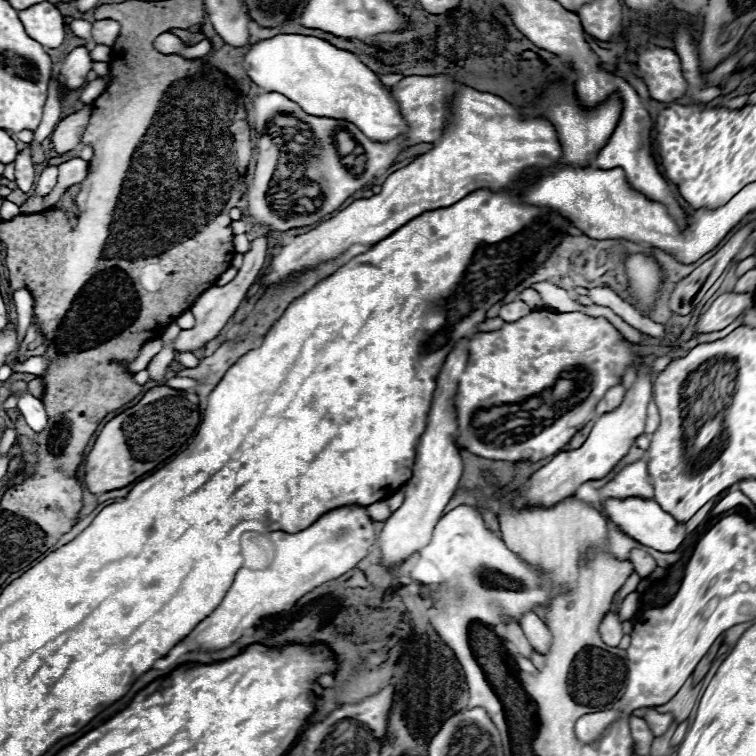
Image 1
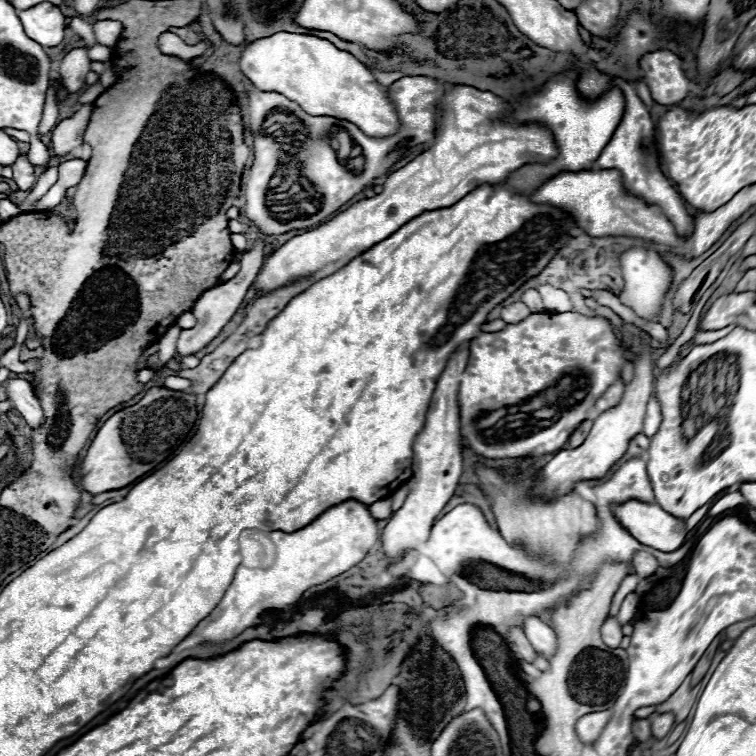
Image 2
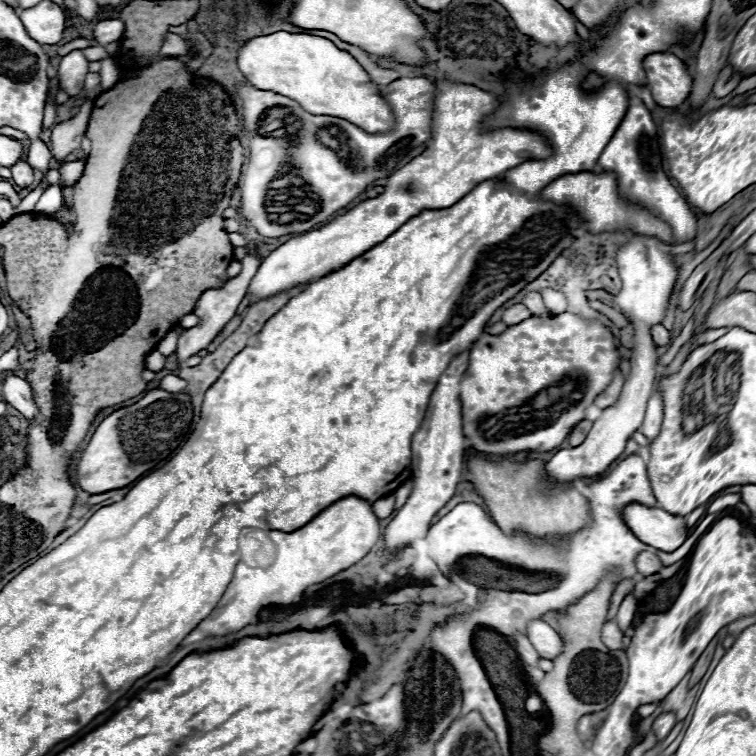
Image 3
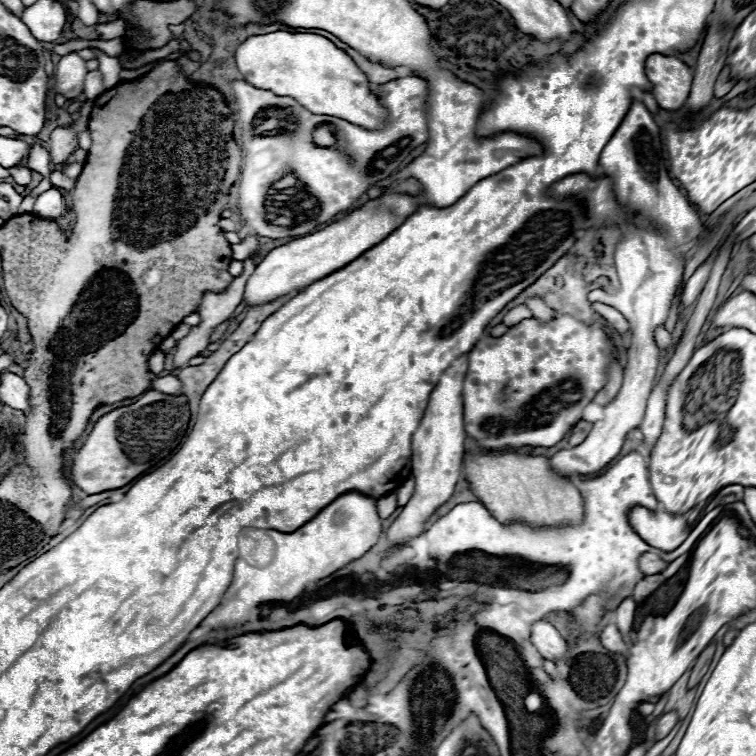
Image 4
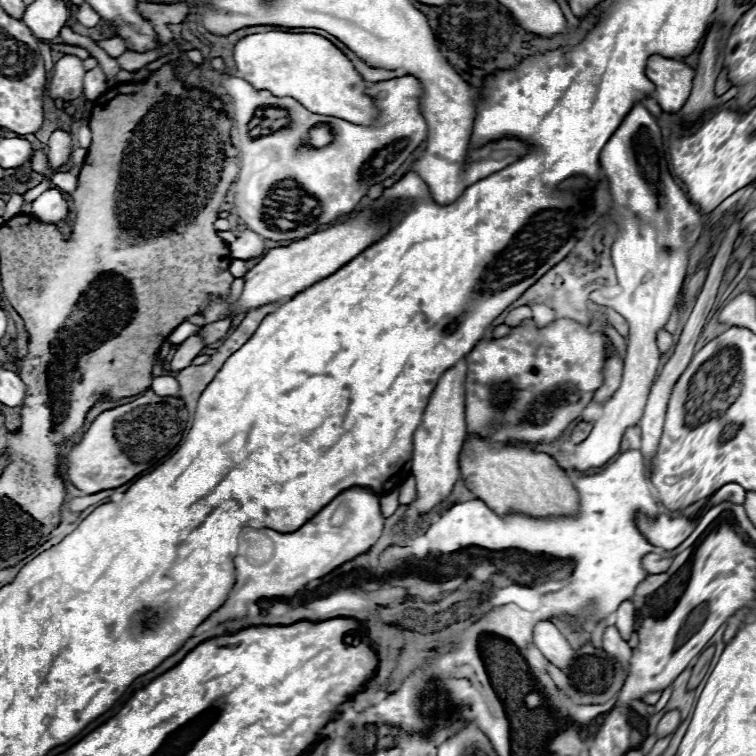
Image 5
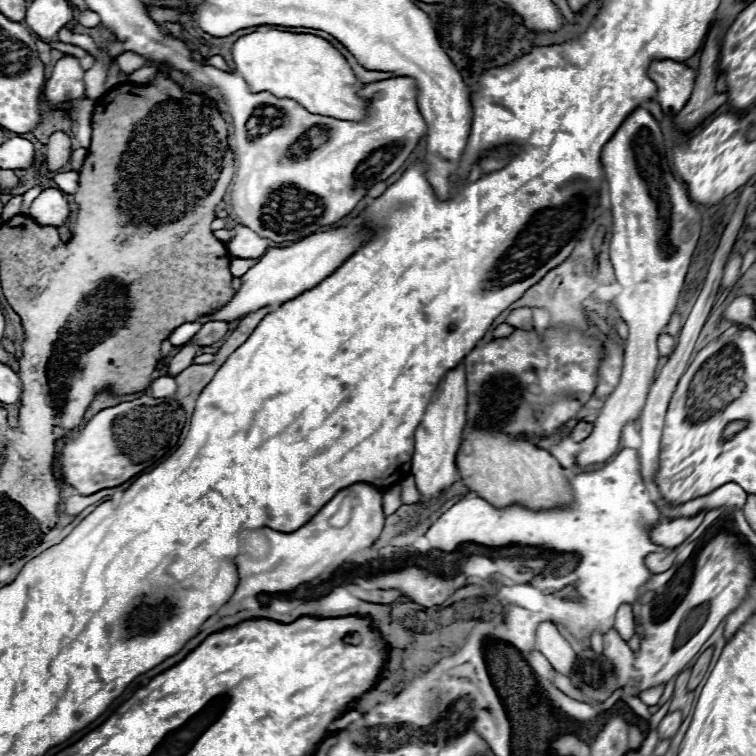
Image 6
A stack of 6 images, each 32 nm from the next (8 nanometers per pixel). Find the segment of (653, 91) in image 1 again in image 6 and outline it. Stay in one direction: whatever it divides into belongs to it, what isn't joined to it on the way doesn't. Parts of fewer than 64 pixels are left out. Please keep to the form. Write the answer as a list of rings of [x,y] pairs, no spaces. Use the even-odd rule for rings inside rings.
[[[654,60],[648,74],[658,86],[656,100],[662,106],[662,112],[670,116],[678,114],[692,96],[696,72],[680,62]]]

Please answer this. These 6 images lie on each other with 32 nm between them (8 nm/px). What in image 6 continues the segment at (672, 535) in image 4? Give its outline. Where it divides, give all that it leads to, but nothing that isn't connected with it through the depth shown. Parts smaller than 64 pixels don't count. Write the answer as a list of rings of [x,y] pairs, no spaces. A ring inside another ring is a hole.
[[[704,512],[690,516],[690,518],[662,518],[660,524],[652,530],[652,540],[664,548],[676,548],[682,542],[686,542],[686,538],[692,536],[692,532],[702,524],[704,520]]]

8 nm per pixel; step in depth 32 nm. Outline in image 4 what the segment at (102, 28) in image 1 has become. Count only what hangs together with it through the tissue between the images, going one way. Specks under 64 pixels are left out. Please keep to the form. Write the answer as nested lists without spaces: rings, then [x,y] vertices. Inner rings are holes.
[[[106,22],[106,24],[98,24],[96,32],[100,34],[100,40],[112,40],[112,38],[120,38],[124,30],[124,22]]]

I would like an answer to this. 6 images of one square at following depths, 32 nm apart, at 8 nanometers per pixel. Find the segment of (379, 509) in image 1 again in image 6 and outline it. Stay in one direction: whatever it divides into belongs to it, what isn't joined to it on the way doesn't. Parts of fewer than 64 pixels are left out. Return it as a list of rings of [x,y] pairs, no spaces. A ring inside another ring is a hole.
[[[396,484],[384,492],[384,514],[386,516],[394,514],[398,510],[398,506],[400,506],[400,484]]]

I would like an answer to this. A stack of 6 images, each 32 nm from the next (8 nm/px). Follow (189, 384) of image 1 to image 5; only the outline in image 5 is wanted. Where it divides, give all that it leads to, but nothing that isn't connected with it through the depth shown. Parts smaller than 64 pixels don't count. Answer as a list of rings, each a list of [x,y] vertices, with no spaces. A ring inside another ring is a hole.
[[[158,376],[152,380],[152,392],[156,396],[176,396],[178,394],[178,382],[174,376]]]

